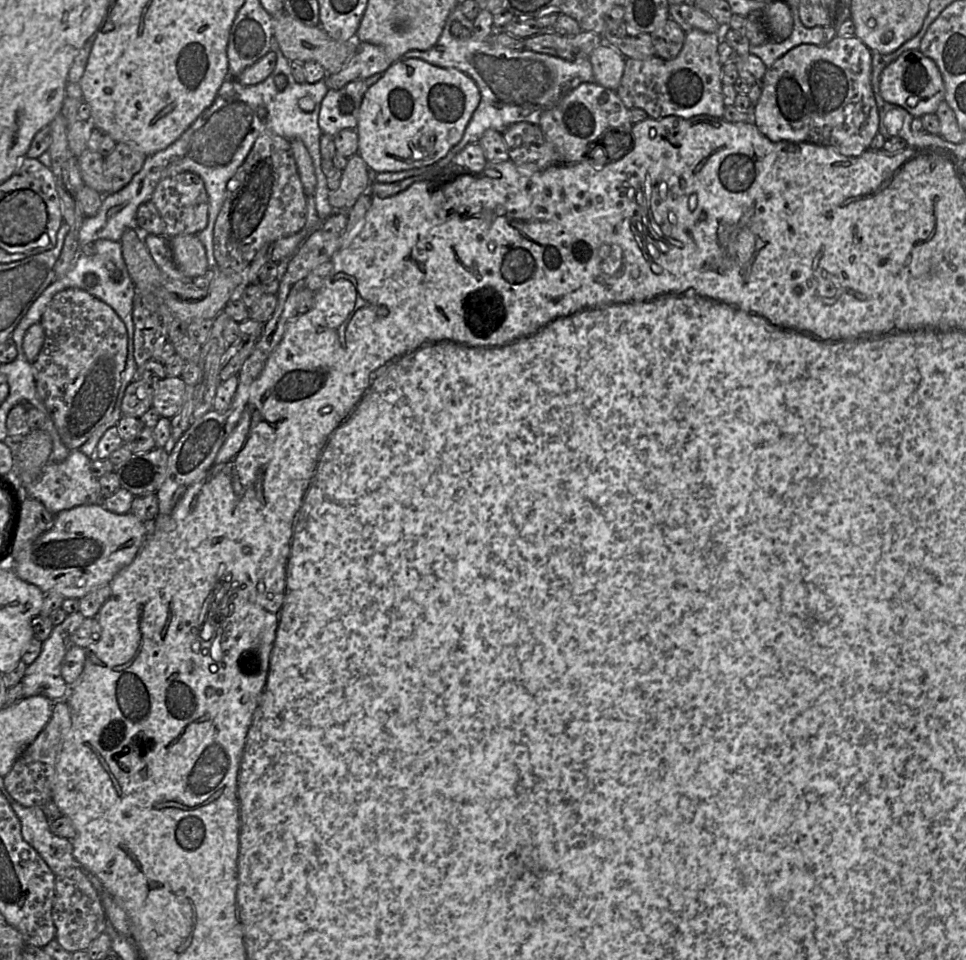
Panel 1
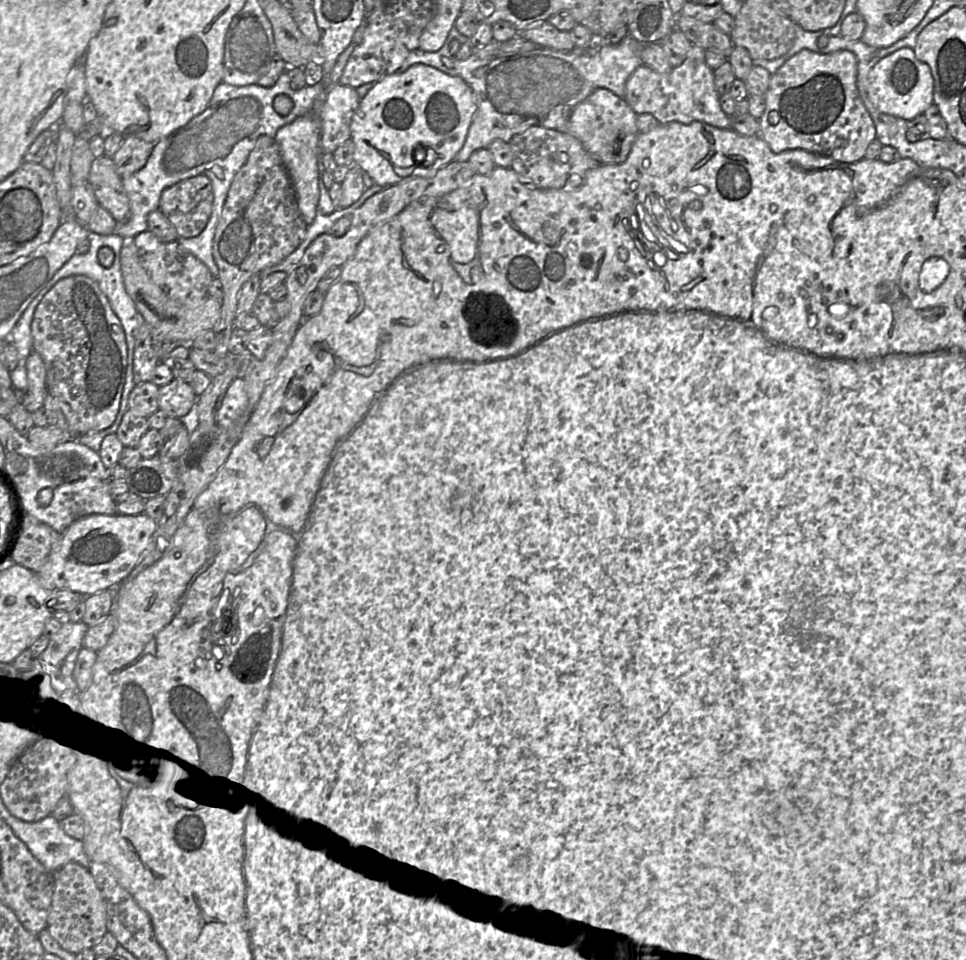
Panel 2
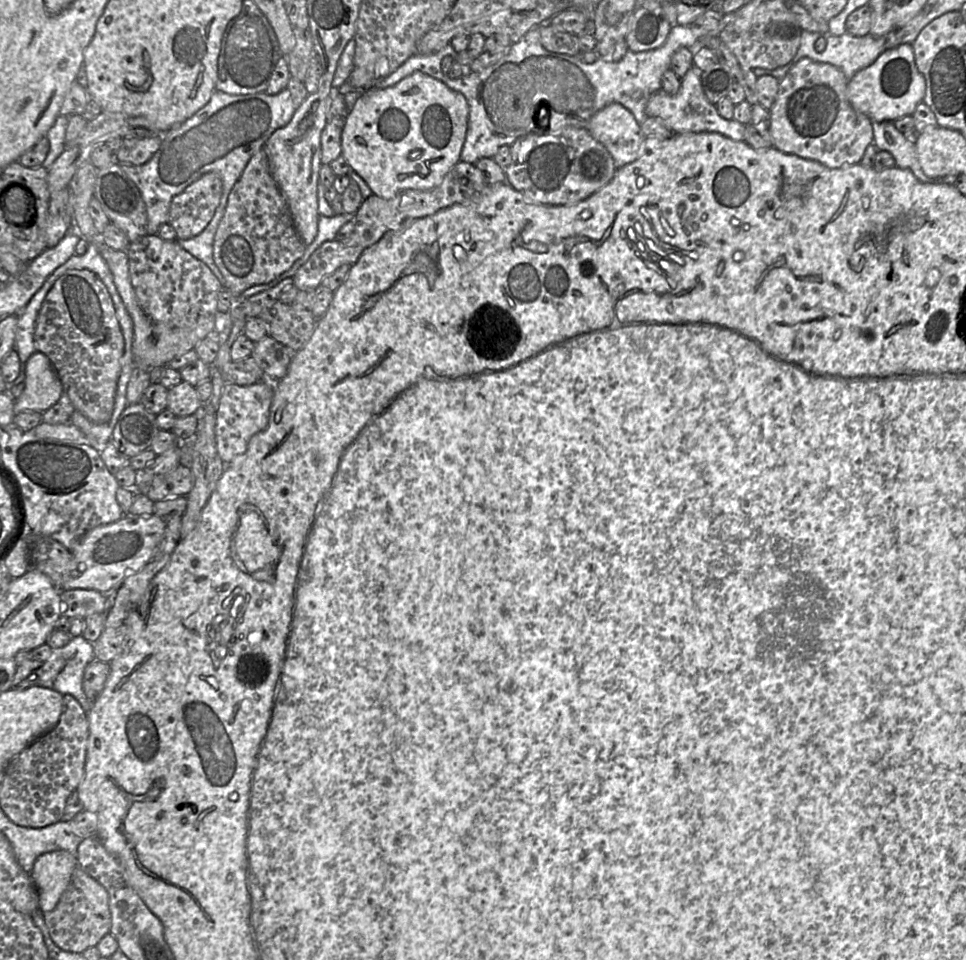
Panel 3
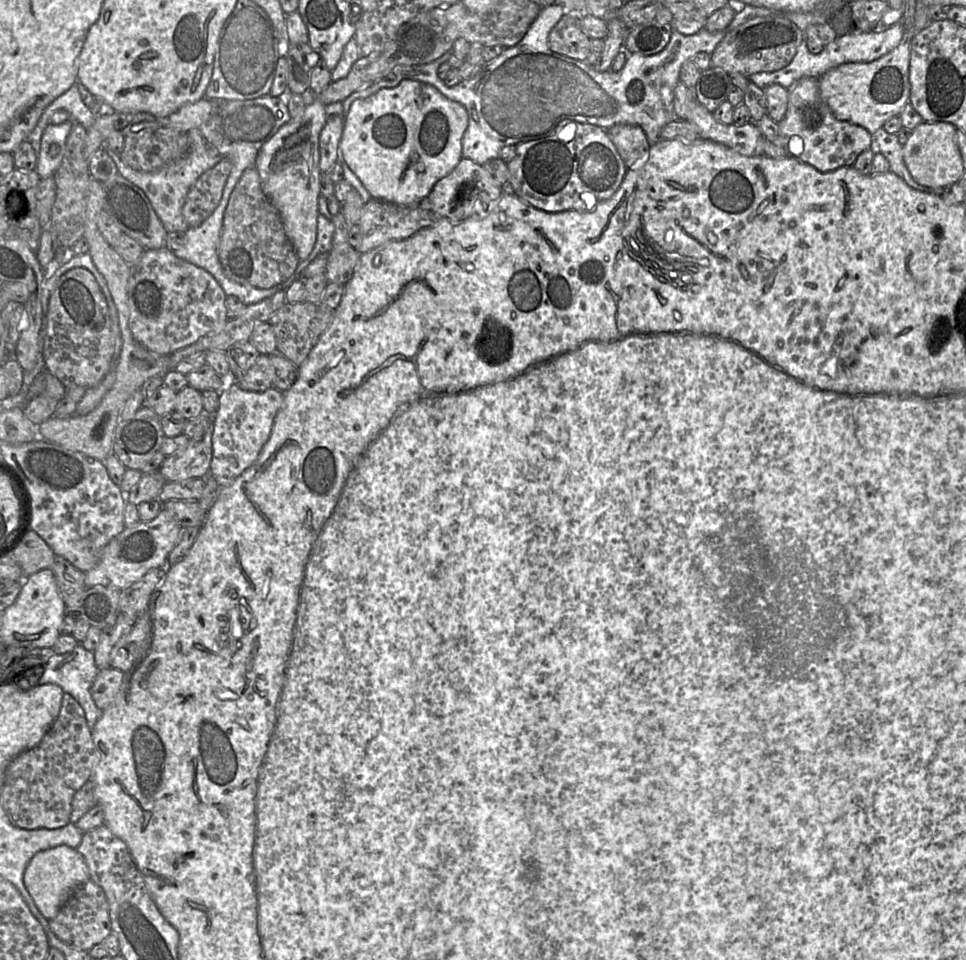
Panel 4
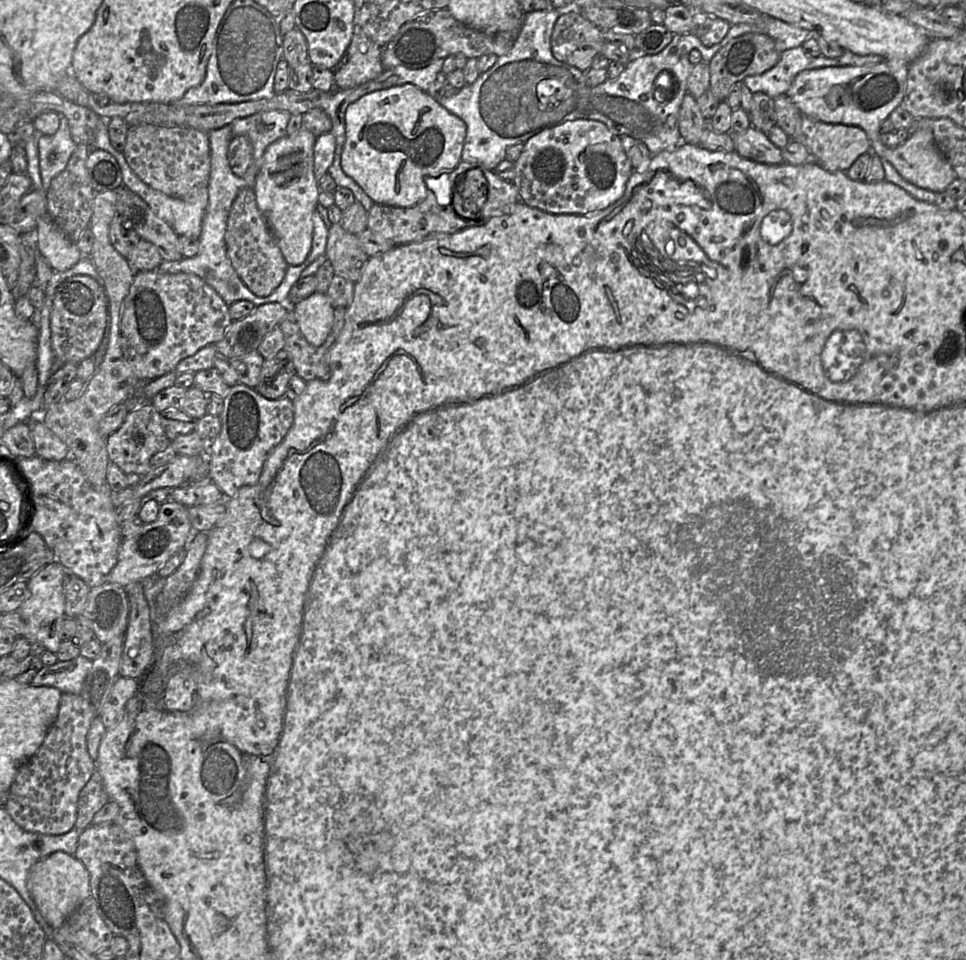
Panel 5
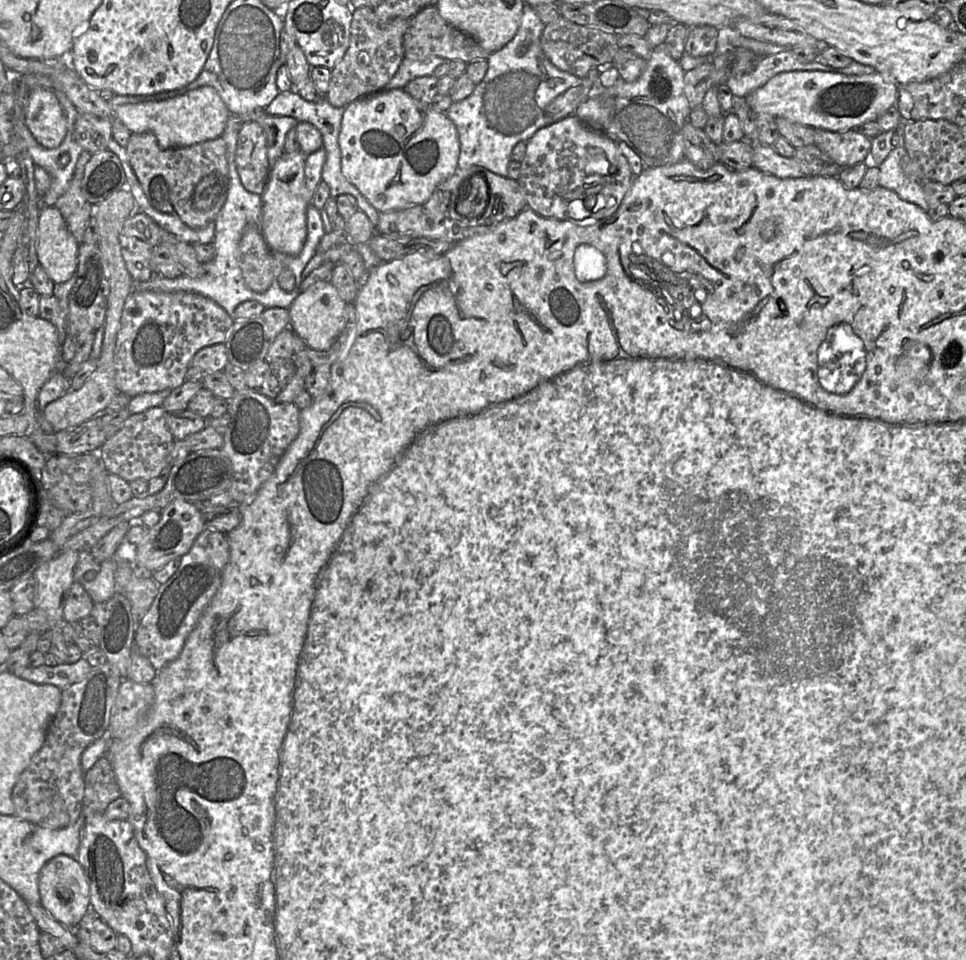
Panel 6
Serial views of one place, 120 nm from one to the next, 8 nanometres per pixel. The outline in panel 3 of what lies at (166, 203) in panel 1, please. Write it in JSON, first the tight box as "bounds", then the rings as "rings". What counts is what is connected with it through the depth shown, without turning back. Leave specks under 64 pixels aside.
{"bounds":[169,172,223,239],"rings":[[[209,172],[187,186],[184,191],[173,197],[169,210],[169,224],[176,232],[177,239],[190,239],[200,234],[211,221],[222,196],[223,184],[217,173]]]}

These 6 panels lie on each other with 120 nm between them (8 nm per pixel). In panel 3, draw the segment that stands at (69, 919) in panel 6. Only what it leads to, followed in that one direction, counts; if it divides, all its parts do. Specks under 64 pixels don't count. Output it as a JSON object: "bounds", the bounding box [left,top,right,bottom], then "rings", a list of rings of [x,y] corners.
{"bounds":[30,850,78,911],"rings":[[[57,850],[40,855],[30,873],[39,895],[39,909],[52,911],[67,889],[74,870],[78,867],[75,855]]]}

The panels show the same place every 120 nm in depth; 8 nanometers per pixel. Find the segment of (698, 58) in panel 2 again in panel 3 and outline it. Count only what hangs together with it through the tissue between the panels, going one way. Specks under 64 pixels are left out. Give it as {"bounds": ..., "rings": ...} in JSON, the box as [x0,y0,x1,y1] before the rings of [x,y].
{"bounds":[645,65,745,141],"rings":[[[694,65],[681,79],[681,87],[676,94],[669,95],[663,89],[653,93],[645,110],[648,117],[659,118],[674,134],[714,133],[734,141],[744,141],[745,125],[734,119],[726,120],[720,116],[716,105],[705,96],[701,84],[701,71]]]}

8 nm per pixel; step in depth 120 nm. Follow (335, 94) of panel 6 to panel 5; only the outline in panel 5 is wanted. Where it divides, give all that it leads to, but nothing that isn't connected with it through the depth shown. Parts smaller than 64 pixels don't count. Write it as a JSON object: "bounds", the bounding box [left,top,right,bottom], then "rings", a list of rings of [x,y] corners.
{"bounds":[332,25,384,90],"rings":[[[354,25],[353,36],[341,63],[332,69],[336,90],[347,90],[374,80],[384,72],[380,47]]]}

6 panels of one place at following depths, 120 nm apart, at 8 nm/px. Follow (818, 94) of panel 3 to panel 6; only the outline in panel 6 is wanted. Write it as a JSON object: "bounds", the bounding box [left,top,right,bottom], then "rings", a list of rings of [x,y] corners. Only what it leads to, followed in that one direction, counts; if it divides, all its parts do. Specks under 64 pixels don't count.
{"bounds":[814,129,871,168],"rings":[[[815,129],[814,145],[843,168],[861,162],[869,165],[871,139],[855,129],[848,131]]]}

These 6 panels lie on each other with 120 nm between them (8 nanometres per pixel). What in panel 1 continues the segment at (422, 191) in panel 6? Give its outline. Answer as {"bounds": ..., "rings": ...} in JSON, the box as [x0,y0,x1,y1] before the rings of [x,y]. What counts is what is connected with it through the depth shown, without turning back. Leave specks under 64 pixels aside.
{"bounds":[356,59,480,173],"rings":[[[401,59],[393,63],[364,95],[356,128],[359,136],[358,154],[376,173],[433,165],[460,142],[480,99],[477,84],[463,72],[455,68],[441,68],[421,59]]]}

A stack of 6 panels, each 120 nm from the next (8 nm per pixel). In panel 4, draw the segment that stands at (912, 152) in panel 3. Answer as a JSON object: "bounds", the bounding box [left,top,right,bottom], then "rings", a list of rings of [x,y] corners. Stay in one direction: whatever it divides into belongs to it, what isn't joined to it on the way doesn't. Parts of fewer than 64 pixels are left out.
{"bounds":[873,127,942,195],"rings":[[[883,127],[879,128],[873,134],[873,147],[886,157],[889,162],[889,171],[901,177],[910,187],[933,195],[942,194],[942,191],[923,186],[913,179],[904,163],[903,145],[900,144],[896,133],[888,133]]]}

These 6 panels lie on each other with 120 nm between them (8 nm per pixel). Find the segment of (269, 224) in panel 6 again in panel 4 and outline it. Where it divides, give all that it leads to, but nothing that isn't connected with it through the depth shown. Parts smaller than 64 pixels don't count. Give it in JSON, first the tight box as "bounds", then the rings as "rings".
{"bounds":[256,90,328,261],"rings":[[[309,90],[302,93],[306,107],[304,113],[291,119],[263,144],[256,158],[256,168],[259,172],[263,192],[280,212],[287,237],[291,241],[300,261],[305,260],[312,252],[317,239],[317,218],[320,214],[318,200],[320,196],[320,180],[322,172],[319,168],[319,137],[326,124],[328,116],[325,106],[316,99]]]}

